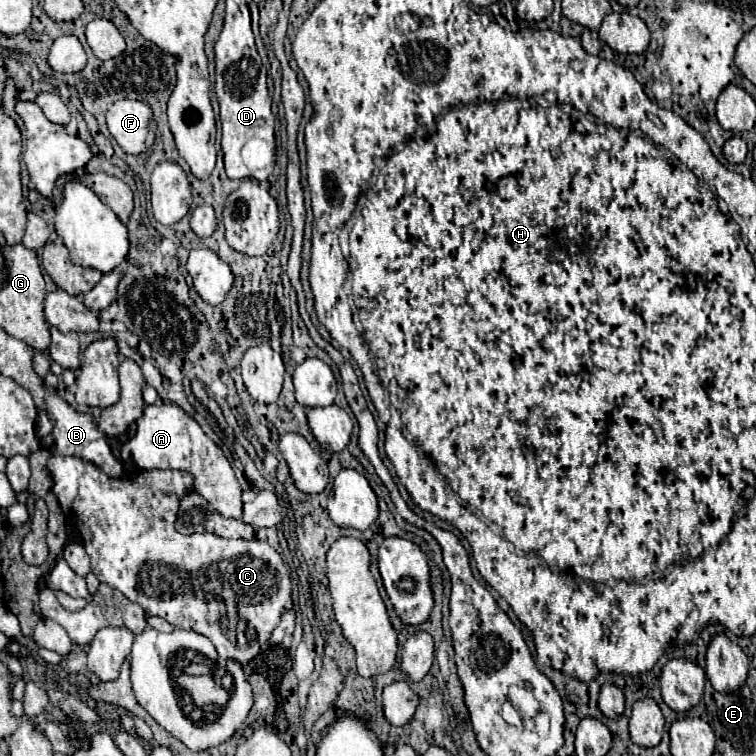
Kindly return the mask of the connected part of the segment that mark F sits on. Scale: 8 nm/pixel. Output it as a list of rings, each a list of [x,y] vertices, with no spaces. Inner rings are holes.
[[[119,100],[107,112],[107,128],[125,154],[141,154],[153,146],[157,124],[145,102]]]

